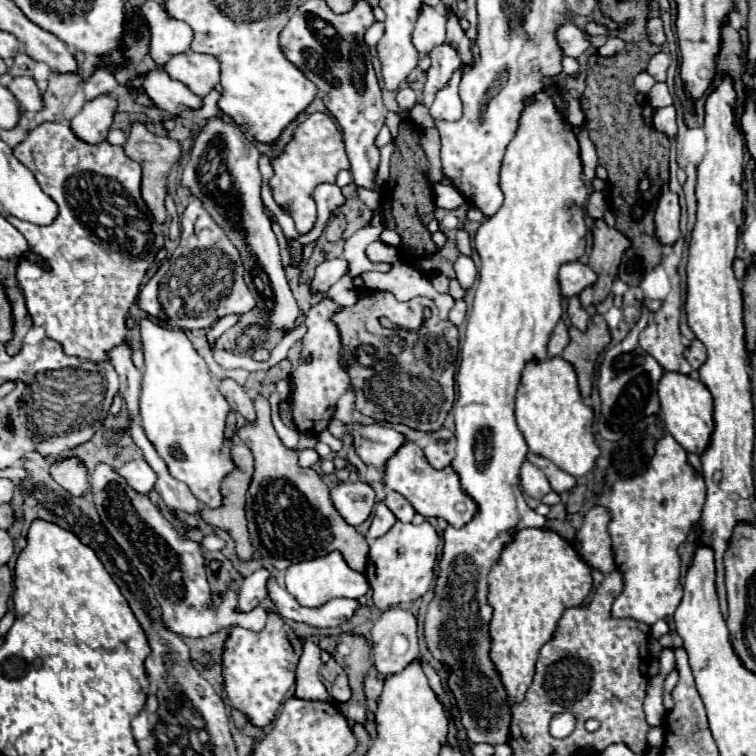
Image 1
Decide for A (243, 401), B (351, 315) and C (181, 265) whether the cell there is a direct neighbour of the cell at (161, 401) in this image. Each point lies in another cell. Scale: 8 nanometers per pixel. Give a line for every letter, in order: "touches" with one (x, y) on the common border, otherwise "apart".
A: touches (224, 398)
B: apart
C: touches (171, 326)

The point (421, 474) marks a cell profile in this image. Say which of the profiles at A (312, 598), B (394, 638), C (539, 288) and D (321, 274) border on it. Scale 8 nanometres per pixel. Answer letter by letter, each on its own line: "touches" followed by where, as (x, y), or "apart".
A: apart
B: apart
C: touches (465, 495)
D: apart

